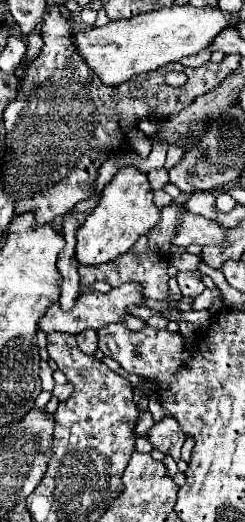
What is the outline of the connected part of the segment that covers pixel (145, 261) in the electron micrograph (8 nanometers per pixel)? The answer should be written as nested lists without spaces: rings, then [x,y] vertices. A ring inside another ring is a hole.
[[[142,236],[142,238],[138,240],[138,244],[136,244],[130,252],[126,252],[124,256],[118,256],[116,260],[110,260],[110,270],[108,270],[108,268],[104,270],[104,268],[100,268],[100,266],[96,266],[96,268],[80,266],[78,272],[80,272],[82,284],[92,284],[92,282],[96,282],[96,280],[108,280],[110,286],[114,288],[114,286],[120,286],[120,284],[124,284],[124,282],[140,282],[140,284],[144,286],[144,294],[146,294],[148,298],[154,298],[154,300],[168,300],[168,280],[170,280],[170,276],[168,276],[168,272],[166,272],[166,266],[168,266],[166,256],[160,256],[158,252],[150,250],[148,238]]]

